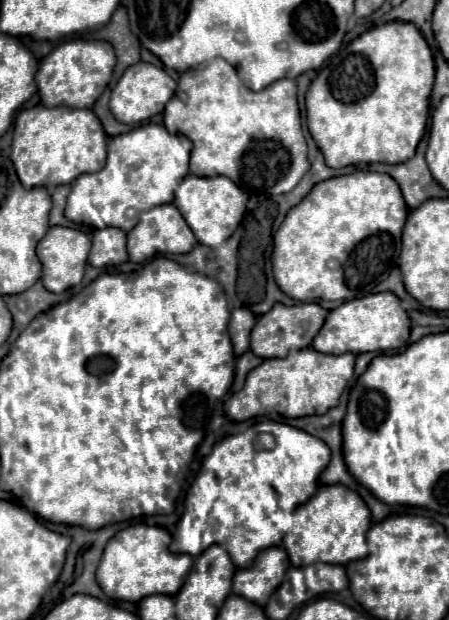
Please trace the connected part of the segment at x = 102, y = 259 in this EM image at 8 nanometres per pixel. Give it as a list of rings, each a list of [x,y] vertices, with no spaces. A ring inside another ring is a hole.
[[[117,227],[97,229],[91,235],[93,247],[89,253],[89,263],[93,267],[115,267],[127,261],[127,233]]]

